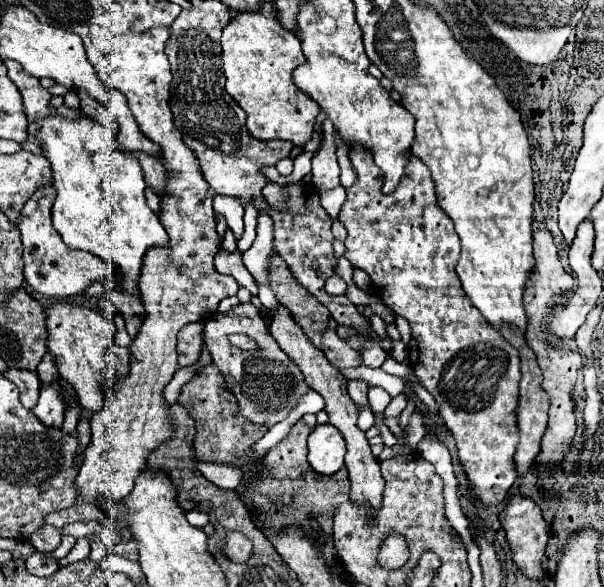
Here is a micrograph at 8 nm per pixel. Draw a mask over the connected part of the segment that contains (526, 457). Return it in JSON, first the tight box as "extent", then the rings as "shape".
{"extent":[501,327,547,477],"shape":[[[503,327],[501,335],[519,351],[519,357],[521,357],[521,383],[519,383],[519,403],[517,403],[517,427],[519,427],[519,445],[517,445],[517,453],[515,453],[515,471],[519,477],[523,477],[531,467],[533,467],[533,461],[539,453],[539,443],[541,443],[541,437],[545,433],[545,427],[547,427],[547,395],[541,391],[539,387],[539,381],[541,381],[541,371],[539,371],[539,365],[537,365],[537,359],[533,355],[533,351],[527,347],[525,343],[525,337],[519,329],[515,327]]]}

